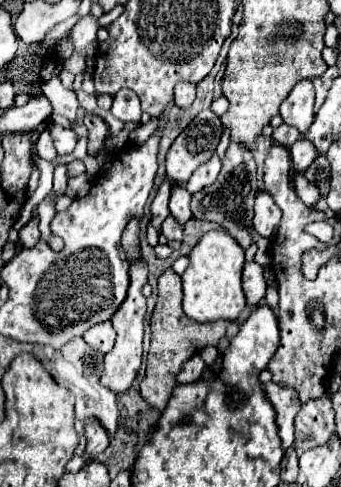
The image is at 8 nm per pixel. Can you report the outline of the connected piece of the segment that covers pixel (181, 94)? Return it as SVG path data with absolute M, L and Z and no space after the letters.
M180 81L174 89L174 105L178 107L190 107L196 97L196 85L188 81Z

